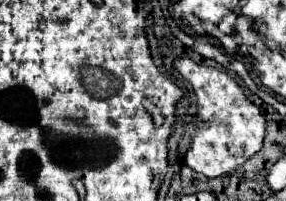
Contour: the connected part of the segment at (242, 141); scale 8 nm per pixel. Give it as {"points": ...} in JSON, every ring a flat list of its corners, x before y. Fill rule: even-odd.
{"points":[[177,59,175,69,193,85,201,119,191,149,185,155,185,165,209,179,235,171,261,149,265,137,265,115,245,97,241,85,225,71,199,65,191,59]]}

